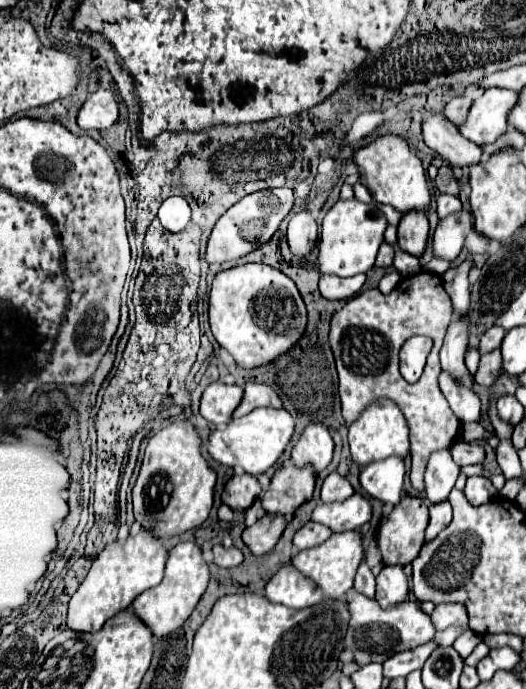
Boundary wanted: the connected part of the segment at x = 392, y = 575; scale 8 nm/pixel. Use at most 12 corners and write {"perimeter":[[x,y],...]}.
{"perimeter":[[385,565],[377,575],[381,607],[389,609],[409,595],[401,565]]}

